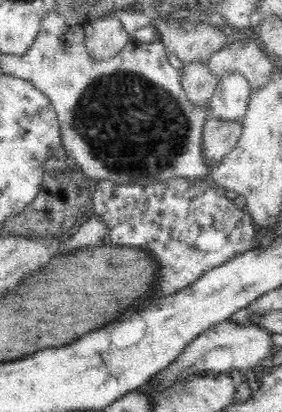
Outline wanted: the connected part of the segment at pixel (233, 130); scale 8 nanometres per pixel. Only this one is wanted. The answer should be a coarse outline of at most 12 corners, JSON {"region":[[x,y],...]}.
{"region":[[211,116],[204,124],[204,153],[219,165],[242,136],[243,119]]}

